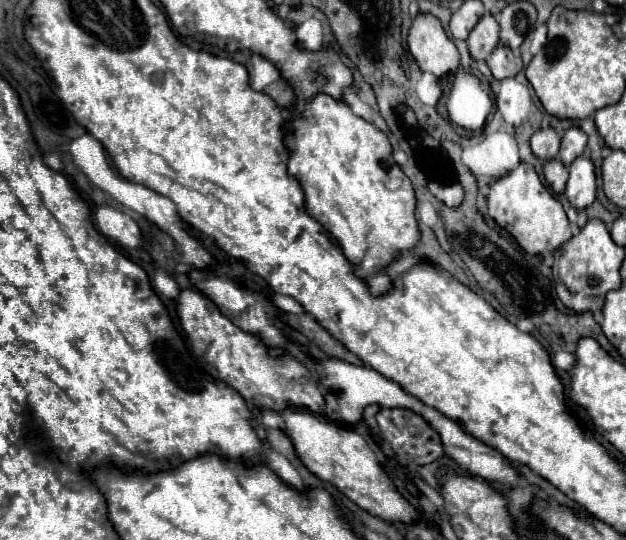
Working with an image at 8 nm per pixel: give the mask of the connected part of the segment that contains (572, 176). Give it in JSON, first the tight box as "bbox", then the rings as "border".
{"bbox":[565,156,595,208],"border":[[[579,156],[569,166],[565,194],[573,208],[585,208],[595,200],[595,166],[587,156]]]}

